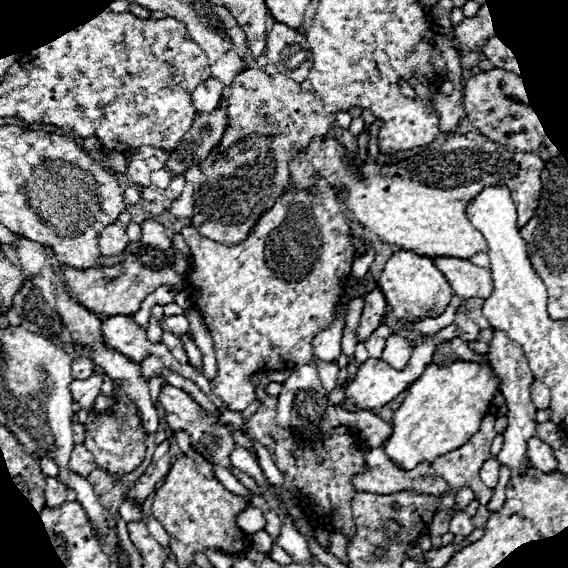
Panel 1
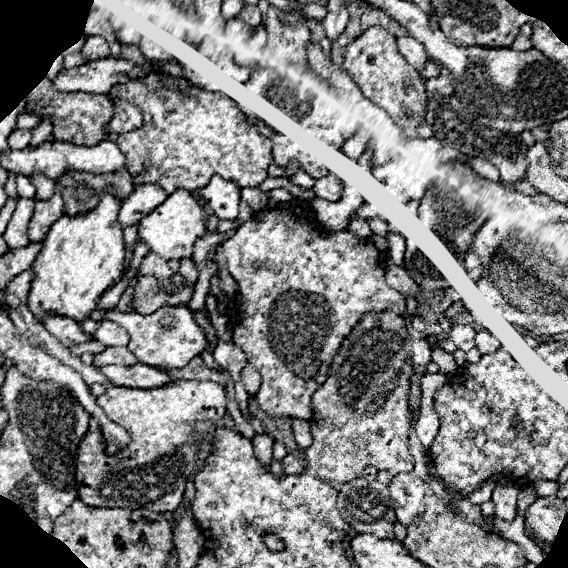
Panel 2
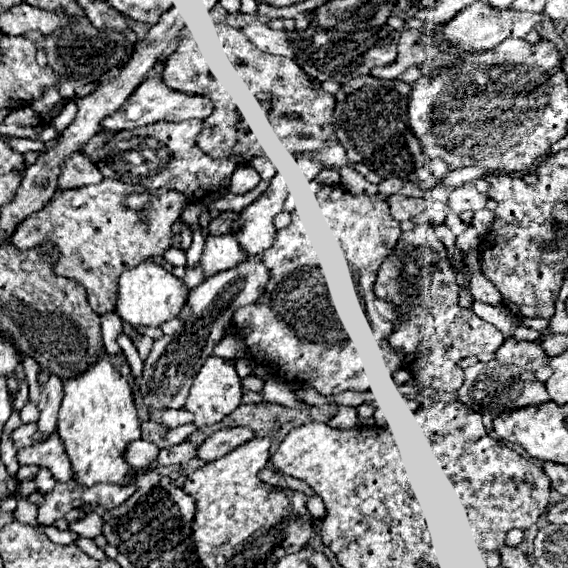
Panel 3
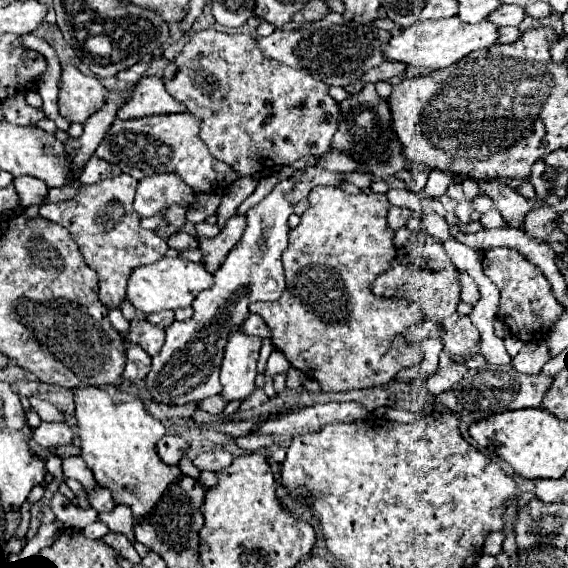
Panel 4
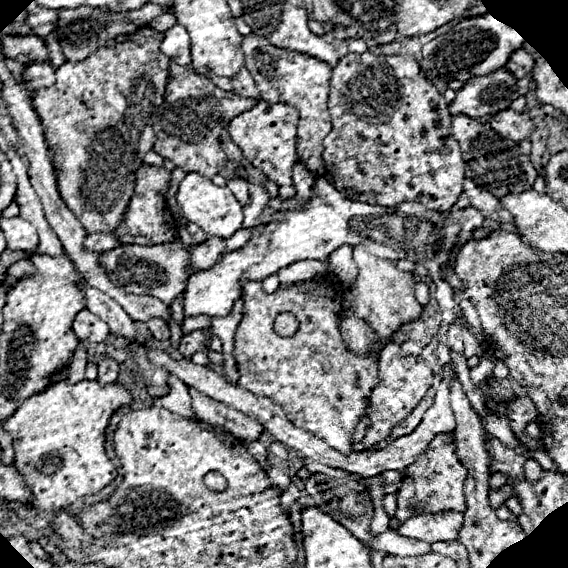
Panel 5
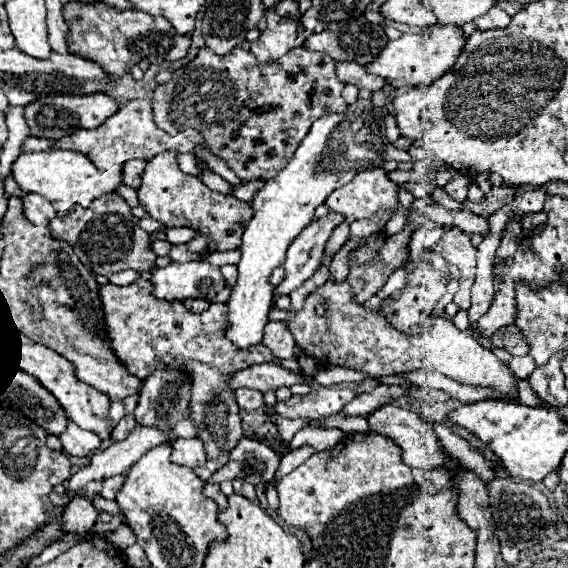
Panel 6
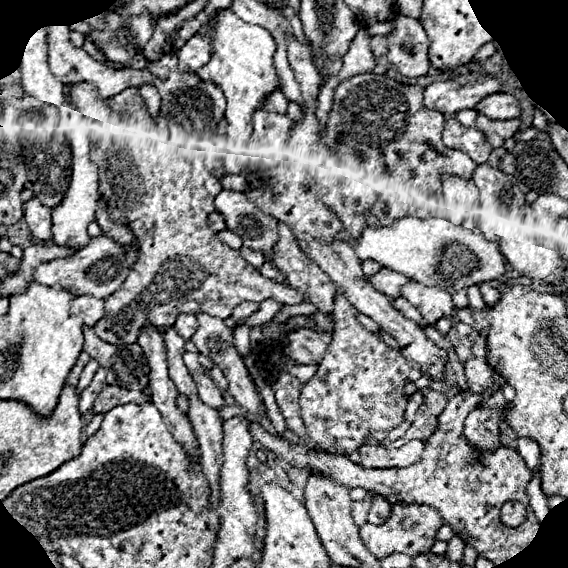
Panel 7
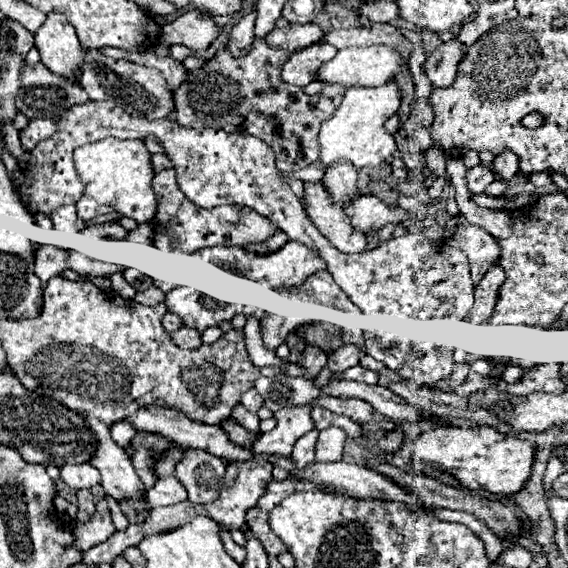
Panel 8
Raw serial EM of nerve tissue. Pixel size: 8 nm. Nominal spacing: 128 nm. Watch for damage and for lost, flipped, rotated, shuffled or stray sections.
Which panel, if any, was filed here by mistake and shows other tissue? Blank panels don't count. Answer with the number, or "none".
none

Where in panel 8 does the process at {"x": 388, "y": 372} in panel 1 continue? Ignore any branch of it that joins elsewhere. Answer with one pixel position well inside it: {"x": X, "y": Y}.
{"x": 204, "y": 302}

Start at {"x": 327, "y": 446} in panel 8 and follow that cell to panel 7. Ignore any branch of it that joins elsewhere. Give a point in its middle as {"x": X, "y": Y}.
{"x": 207, "y": 388}

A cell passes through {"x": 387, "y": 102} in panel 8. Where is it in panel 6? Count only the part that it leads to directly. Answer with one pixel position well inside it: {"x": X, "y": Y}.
{"x": 332, "y": 155}

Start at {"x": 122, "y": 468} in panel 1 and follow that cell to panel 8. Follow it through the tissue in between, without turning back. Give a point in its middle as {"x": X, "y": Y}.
{"x": 244, "y": 96}

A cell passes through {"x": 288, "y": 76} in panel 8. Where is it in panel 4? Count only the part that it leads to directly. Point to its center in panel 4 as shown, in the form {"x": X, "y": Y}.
{"x": 389, "y": 70}

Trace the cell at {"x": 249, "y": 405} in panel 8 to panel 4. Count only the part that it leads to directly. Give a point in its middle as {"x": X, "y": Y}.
{"x": 214, "y": 405}

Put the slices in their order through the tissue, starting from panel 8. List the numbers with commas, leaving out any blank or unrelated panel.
8, 7, 6, 5, 4, 3, 2, 1

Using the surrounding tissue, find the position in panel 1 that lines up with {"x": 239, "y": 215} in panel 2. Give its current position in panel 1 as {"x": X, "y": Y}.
{"x": 296, "y": 372}

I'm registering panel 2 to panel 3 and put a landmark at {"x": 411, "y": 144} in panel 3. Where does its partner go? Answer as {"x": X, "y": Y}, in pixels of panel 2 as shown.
{"x": 470, "y": 248}

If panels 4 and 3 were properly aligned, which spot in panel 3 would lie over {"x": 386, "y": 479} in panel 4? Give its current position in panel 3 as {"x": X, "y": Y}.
{"x": 372, "y": 486}

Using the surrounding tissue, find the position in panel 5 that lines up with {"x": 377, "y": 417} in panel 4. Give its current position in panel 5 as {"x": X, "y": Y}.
{"x": 252, "y": 443}

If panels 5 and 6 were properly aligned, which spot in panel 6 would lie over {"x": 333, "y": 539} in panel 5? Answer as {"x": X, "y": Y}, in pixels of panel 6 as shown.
{"x": 510, "y": 419}

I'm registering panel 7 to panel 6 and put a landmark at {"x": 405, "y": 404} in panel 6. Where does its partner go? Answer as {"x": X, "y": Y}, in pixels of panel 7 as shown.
{"x": 262, "y": 454}

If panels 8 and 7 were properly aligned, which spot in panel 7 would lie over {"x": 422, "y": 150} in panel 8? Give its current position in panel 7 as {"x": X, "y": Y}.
{"x": 482, "y": 326}

